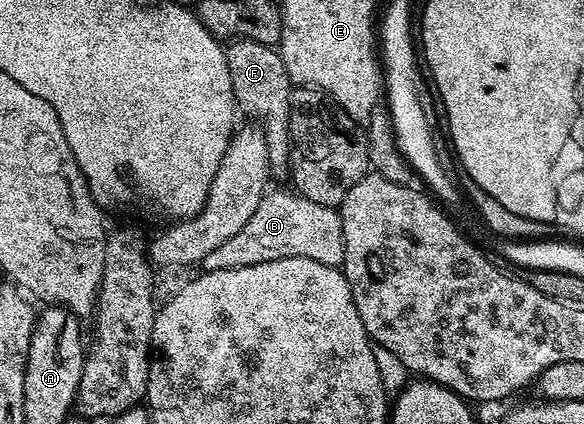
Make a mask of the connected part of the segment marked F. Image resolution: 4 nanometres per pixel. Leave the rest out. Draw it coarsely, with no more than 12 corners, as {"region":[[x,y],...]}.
{"region":[[225,46],[234,103],[262,126],[275,178],[290,167],[292,82],[275,46]]}

